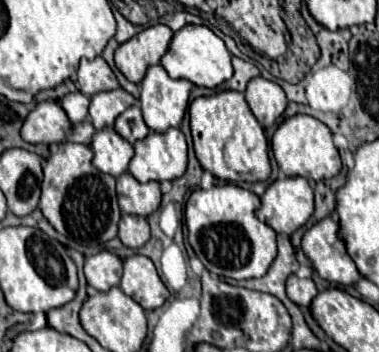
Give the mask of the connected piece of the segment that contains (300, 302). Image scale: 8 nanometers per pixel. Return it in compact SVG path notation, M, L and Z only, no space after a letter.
M297 276L287 278L287 296L297 306L309 306L311 300L315 298L315 294L317 294L317 288L311 278L307 278L307 280L301 280Z

